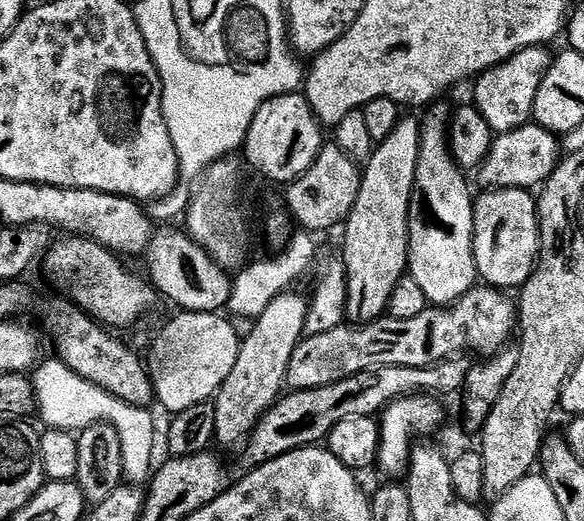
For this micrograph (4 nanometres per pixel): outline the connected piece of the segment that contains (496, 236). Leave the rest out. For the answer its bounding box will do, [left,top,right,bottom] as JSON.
[472,188,540,290]

